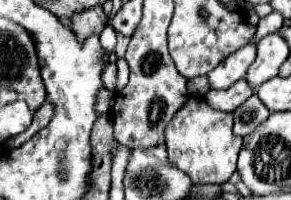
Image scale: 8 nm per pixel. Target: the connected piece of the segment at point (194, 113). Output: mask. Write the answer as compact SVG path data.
M191 98L165 128L165 146L169 160L183 170L193 184L223 184L237 168L243 138L231 132L233 114L213 110L203 98Z

